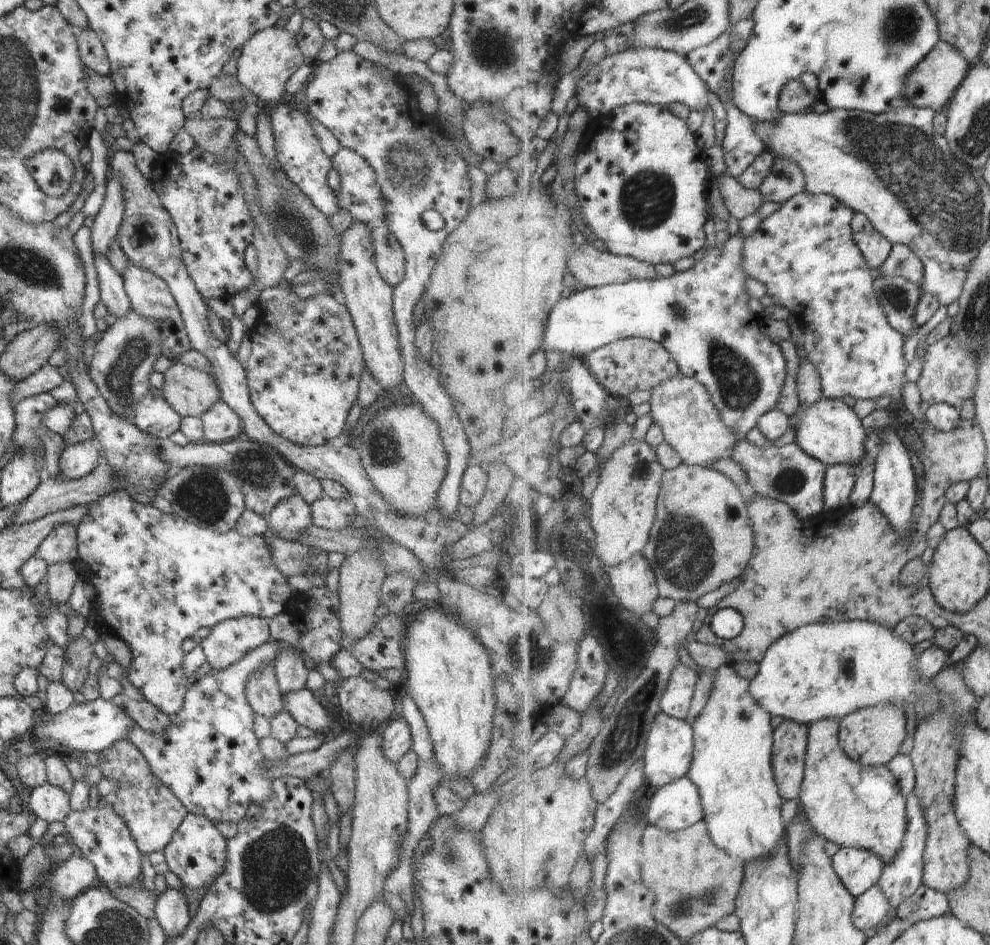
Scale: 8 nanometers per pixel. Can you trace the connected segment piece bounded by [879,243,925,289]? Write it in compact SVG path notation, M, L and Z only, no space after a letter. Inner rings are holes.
M896 243L893 253L879 271L886 277L904 277L923 289L925 284L925 264L910 246Z

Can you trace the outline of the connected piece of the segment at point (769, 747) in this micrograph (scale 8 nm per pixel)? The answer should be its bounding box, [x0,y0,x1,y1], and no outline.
[687,665,788,862]

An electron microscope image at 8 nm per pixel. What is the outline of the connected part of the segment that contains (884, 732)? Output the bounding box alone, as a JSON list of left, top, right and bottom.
[841,705,908,766]

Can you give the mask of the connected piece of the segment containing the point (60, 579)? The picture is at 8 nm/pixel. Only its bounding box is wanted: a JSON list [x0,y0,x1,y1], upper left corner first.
[43,561,79,605]

